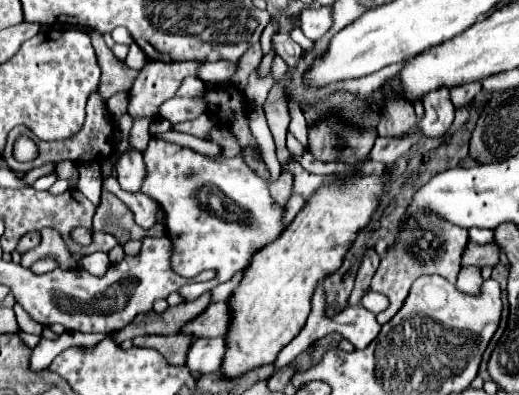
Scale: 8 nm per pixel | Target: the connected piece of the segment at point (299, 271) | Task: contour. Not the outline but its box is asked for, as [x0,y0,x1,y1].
[219,177,385,379]

